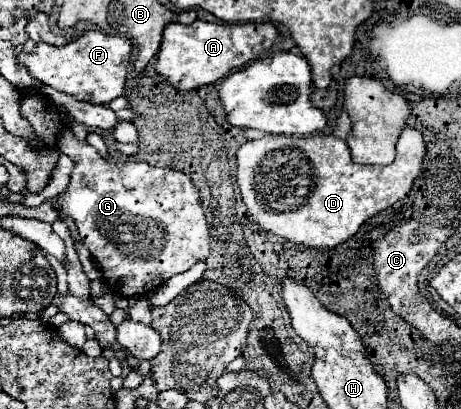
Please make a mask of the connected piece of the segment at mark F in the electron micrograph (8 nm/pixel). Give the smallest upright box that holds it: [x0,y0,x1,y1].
[18,31,132,105]

